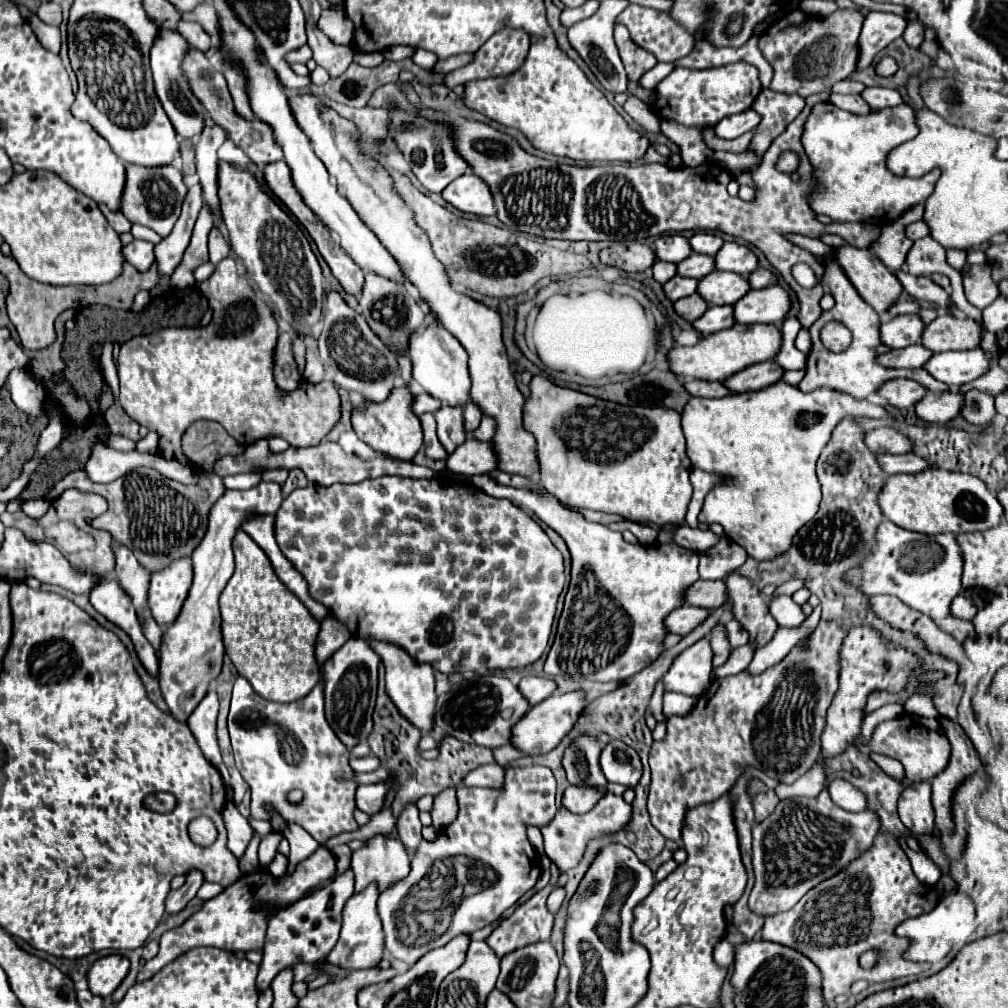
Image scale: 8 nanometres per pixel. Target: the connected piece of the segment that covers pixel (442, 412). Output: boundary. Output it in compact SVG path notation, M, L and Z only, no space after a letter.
M442 405L436 413L436 423L438 423L438 439L442 443L442 447L446 449L446 453L450 455L460 445L464 443L464 419L462 419L462 409L450 407L450 405Z

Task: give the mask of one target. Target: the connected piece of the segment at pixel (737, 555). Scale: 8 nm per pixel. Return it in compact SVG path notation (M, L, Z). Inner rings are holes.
M726 535L720 539L714 549L708 549L706 553L700 553L700 579L724 579L730 569L742 567L746 561L746 551L738 545L734 545Z

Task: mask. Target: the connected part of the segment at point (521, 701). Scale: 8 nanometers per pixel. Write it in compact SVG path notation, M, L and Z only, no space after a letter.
M476 675L470 681L464 679L460 683L454 683L448 693L438 697L436 725L460 741L496 749L512 743L512 727L528 709L530 703L520 693L518 685L512 683L508 677Z

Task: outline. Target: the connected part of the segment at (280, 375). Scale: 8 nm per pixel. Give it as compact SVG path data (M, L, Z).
M286 331L280 333L278 349L274 353L274 379L280 391L296 391L302 383L302 373L298 371L298 363L292 353L292 339Z

